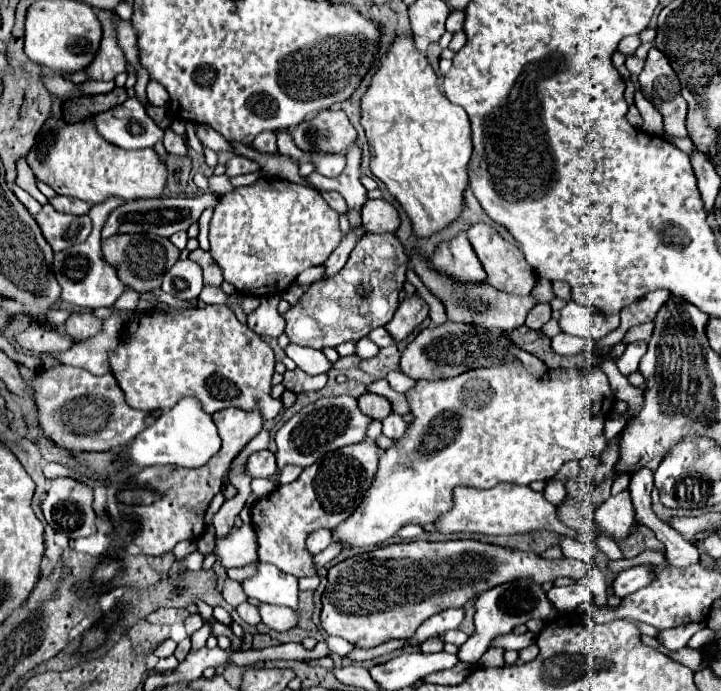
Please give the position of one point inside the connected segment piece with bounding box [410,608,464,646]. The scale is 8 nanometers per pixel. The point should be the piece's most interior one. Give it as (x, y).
(452, 618)

